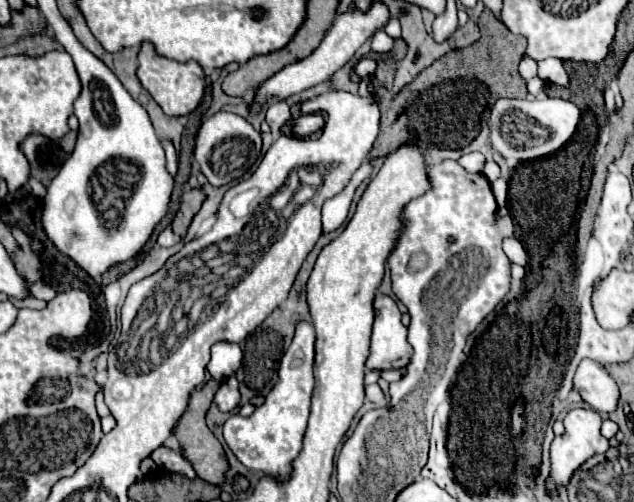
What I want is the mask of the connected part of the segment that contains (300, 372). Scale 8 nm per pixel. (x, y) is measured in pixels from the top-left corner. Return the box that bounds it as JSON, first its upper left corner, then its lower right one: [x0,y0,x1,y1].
[224,321,316,481]

